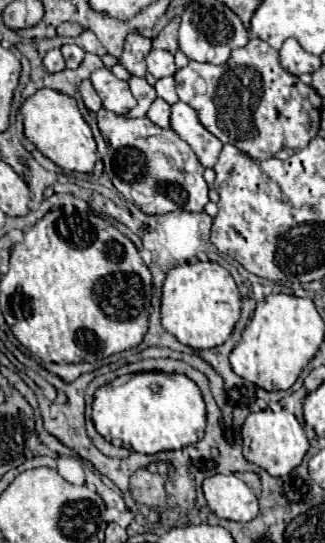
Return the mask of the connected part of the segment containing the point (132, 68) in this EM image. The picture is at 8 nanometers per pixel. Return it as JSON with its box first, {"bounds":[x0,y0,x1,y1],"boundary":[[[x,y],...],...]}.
{"bounds":[119,34,151,78],"boundary":[[[129,34],[123,54],[119,58],[119,62],[125,66],[125,70],[131,76],[139,76],[145,78],[147,68],[145,68],[145,56],[151,52],[151,40],[139,36],[139,34]]]}

